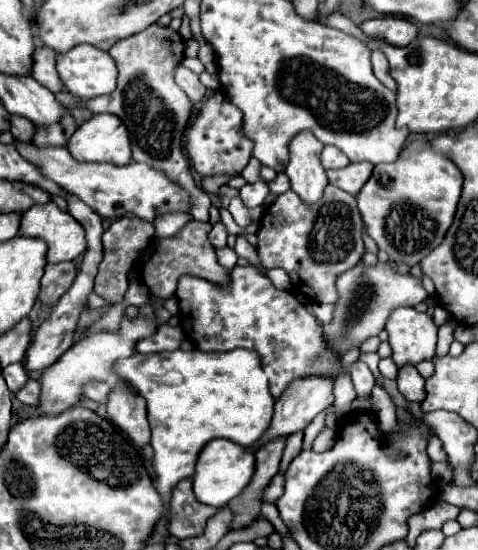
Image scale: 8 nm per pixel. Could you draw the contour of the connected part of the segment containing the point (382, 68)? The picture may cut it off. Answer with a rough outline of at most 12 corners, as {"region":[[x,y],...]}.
{"region":[[380,50],[372,52],[372,68],[386,88],[396,90],[388,60]]}

